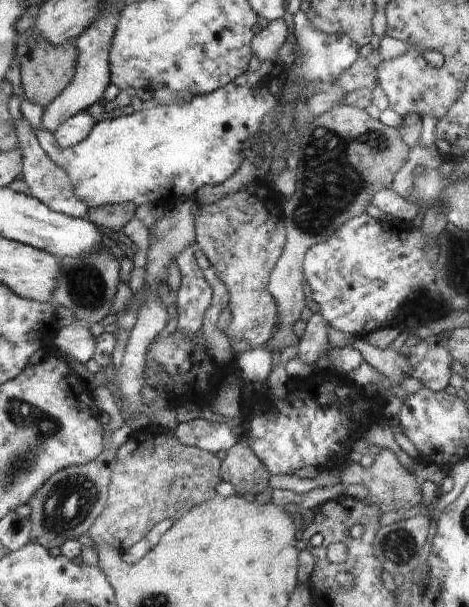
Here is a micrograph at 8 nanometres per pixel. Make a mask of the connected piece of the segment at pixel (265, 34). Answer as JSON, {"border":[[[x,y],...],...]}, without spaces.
{"border":[[[283,18],[271,21],[254,35],[251,48],[252,54],[261,62],[273,60],[287,40],[287,25]]]}

